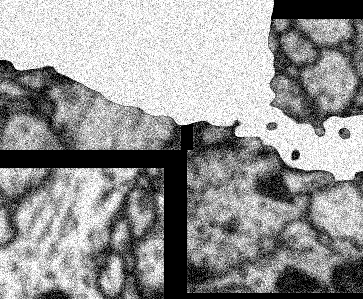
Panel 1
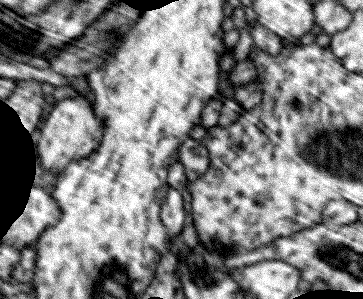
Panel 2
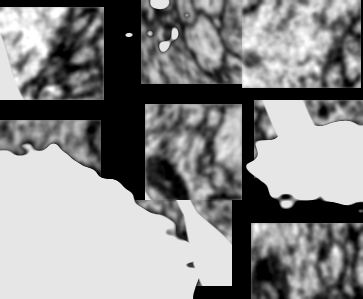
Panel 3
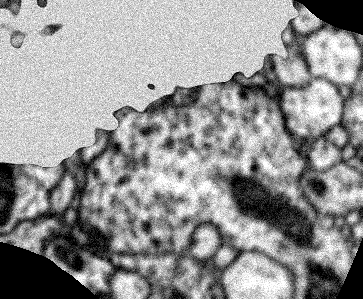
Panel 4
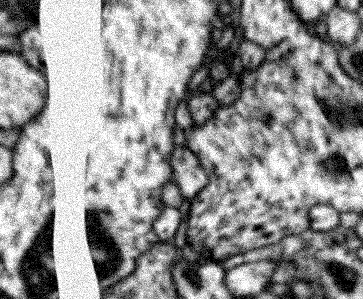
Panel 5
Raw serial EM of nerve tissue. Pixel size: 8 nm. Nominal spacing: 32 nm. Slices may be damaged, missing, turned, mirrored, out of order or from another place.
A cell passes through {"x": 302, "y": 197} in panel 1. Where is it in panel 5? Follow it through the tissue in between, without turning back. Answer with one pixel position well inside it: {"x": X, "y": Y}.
{"x": 349, "y": 219}

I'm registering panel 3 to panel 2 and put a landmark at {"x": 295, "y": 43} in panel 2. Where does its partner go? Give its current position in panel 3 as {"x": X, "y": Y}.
{"x": 162, "y": 17}

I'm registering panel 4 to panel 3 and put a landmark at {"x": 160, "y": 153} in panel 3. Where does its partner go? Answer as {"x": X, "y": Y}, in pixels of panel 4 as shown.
{"x": 175, "y": 276}

